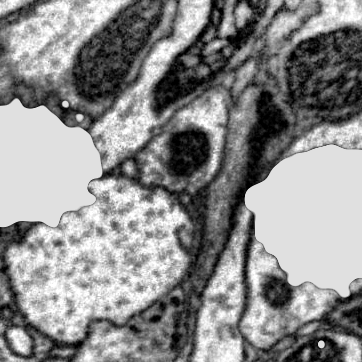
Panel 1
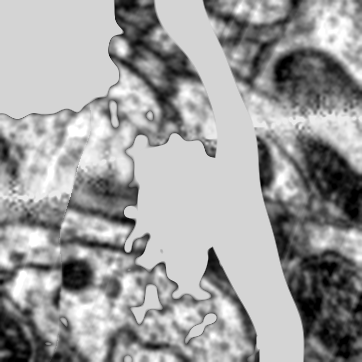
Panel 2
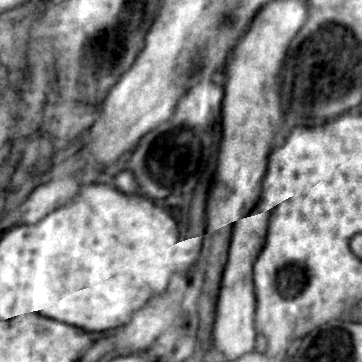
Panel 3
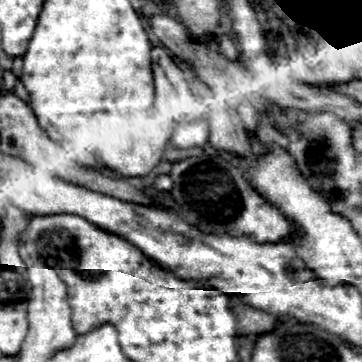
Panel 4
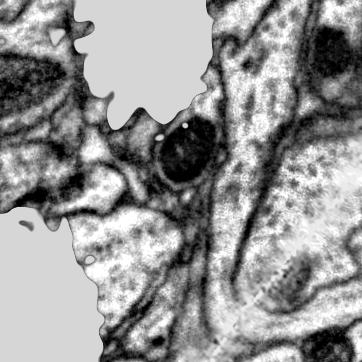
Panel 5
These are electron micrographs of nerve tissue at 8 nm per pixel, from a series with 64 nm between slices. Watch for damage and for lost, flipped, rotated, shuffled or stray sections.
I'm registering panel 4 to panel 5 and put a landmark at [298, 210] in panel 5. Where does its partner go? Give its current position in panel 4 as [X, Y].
[165, 295]

